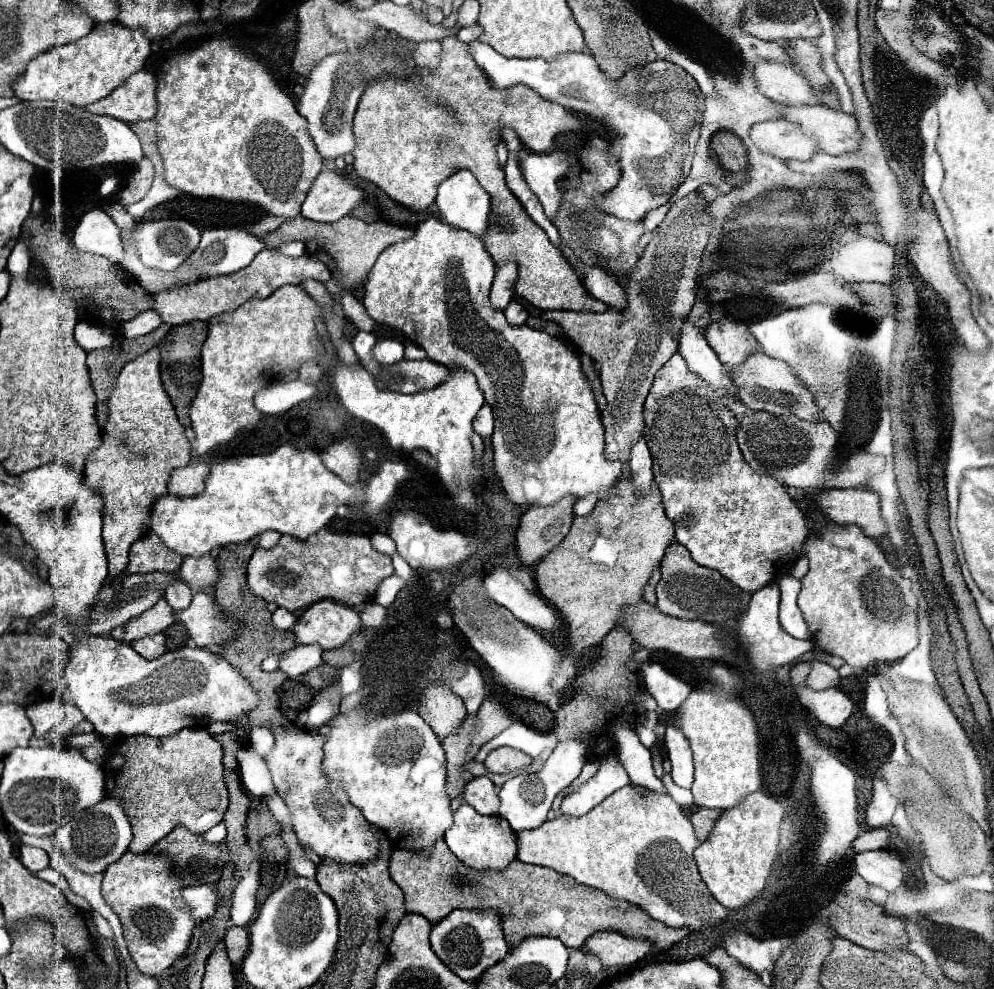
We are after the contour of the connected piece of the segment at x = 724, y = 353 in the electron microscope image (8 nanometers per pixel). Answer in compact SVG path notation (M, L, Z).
M721 319L707 327L705 337L709 345L715 349L719 359L725 367L735 369L737 365L743 365L749 355L757 353L759 345L755 337L749 333L749 329L743 323Z

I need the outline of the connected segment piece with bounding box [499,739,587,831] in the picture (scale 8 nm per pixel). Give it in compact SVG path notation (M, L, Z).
M577 739L561 741L555 749L555 755L551 755L545 761L545 767L539 773L533 773L533 775L521 773L509 779L499 791L499 799L501 799L499 815L505 817L515 831L541 827L547 821L547 813L551 809L553 799L559 795L559 791L569 787L579 777L581 767L583 767L583 751L587 751L583 741L577 741Z

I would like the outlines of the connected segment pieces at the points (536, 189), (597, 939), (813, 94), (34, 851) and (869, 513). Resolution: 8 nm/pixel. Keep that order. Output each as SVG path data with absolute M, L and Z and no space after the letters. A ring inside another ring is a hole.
M527 153L521 159L521 171L529 189L537 195L549 221L555 221L561 207L561 189L557 181L567 173L567 153Z
M599 931L591 935L585 943L585 949L601 959L605 967L615 965L633 965L643 959L651 951L653 943L647 939L633 939L625 937L615 931Z
M757 61L755 79L759 91L783 105L823 105L817 89L791 65Z
M23 845L21 851L19 851L19 859L33 873L49 867L49 855L47 855L47 851L43 851L39 847L27 847L27 845Z
M831 489L815 495L817 507L837 525L859 525L869 537L883 537L887 523L881 517L879 495L869 489Z

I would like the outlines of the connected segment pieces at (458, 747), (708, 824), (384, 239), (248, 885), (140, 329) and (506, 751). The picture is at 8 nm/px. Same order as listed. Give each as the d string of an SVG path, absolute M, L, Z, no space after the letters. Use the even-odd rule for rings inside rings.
M493 695L487 701L483 701L483 705L481 705L481 709L479 709L477 715L469 715L463 721L463 725L461 725L461 729L459 729L457 735L451 735L451 737L447 737L443 741L445 755L447 755L447 795L449 795L449 799L453 799L459 793L463 793L465 783L469 781L469 775L465 775L465 765L475 759L475 755L479 753L481 745L485 745L487 741L491 741L493 737L497 737L511 723L513 723L513 719L511 719L509 711L503 707L501 699Z
M699 809L691 815L691 823L693 823L695 833L701 843L711 835L711 829L715 827L715 821L721 813L723 813L721 809Z
M299 215L295 219L289 219L287 223L283 223L277 231L269 233L263 241L271 249L281 247L289 241L303 241L307 245L307 253L317 257L319 261L323 261L331 269L333 279L337 279L343 289L353 291L365 283L371 267L375 265L375 261L383 253L383 249L387 249L393 243L409 239L413 233L415 231L409 227L401 227L401 225L393 225L393 223L385 223L385 221L365 223L351 215L347 215L335 223L315 223L315 221Z
M253 861L247 875L233 889L233 897L231 897L231 921L233 921L233 925L245 927L253 919L255 909L257 909L257 899L255 899L257 887L259 887L259 863Z
M143 311L137 317L133 317L131 321L121 325L121 331L127 339L135 339L135 337L143 337L151 331L155 331L161 325L161 317L155 311Z
M499 747L495 751L491 751L485 759L485 767L491 773L513 773L515 769L525 769L527 765L531 765L531 757L525 755L519 749L513 747Z

